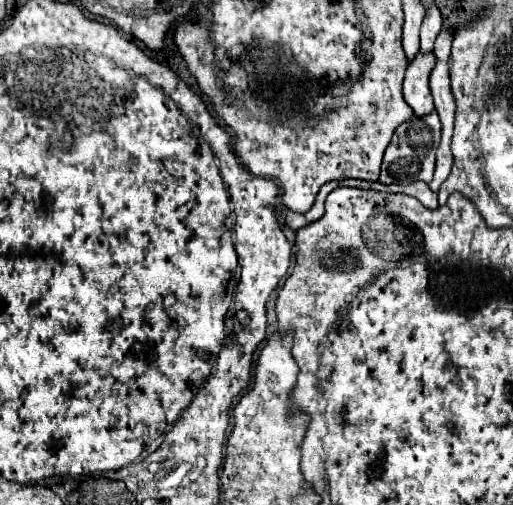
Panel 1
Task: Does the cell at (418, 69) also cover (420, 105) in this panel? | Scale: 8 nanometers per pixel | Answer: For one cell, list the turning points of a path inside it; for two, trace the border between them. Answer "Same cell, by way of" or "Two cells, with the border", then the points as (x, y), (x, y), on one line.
Same cell, by way of (421, 85)

